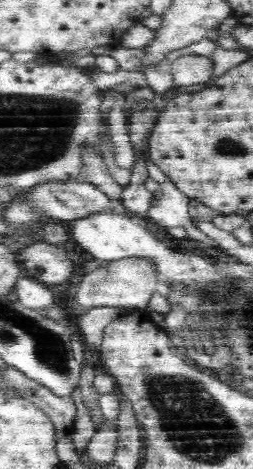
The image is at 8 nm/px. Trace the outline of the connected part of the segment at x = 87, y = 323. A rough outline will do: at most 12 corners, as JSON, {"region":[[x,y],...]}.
{"region":[[98,306],[81,315],[84,344],[95,351],[107,325],[131,308]]}

